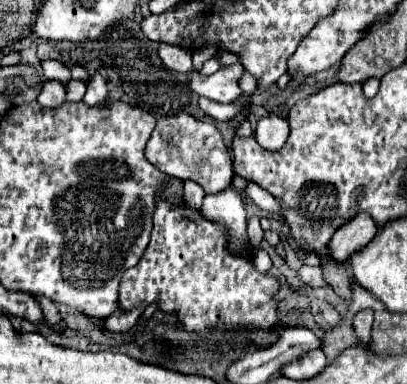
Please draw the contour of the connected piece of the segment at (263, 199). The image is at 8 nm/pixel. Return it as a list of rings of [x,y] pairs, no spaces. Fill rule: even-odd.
[[[249,183],[249,185],[247,185],[247,195],[249,195],[261,209],[265,209],[265,211],[269,211],[269,213],[275,213],[275,215],[281,215],[281,205],[279,205],[279,201],[277,201],[273,195],[269,195],[265,189],[261,189],[259,185]]]

